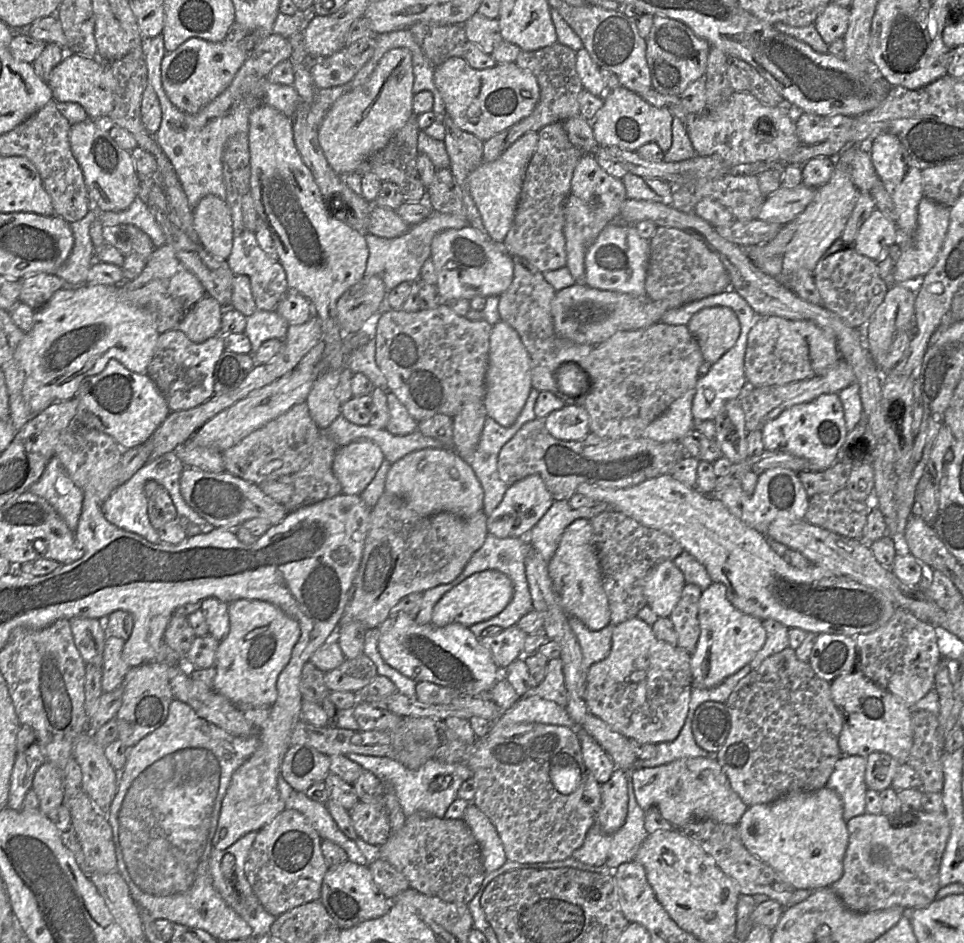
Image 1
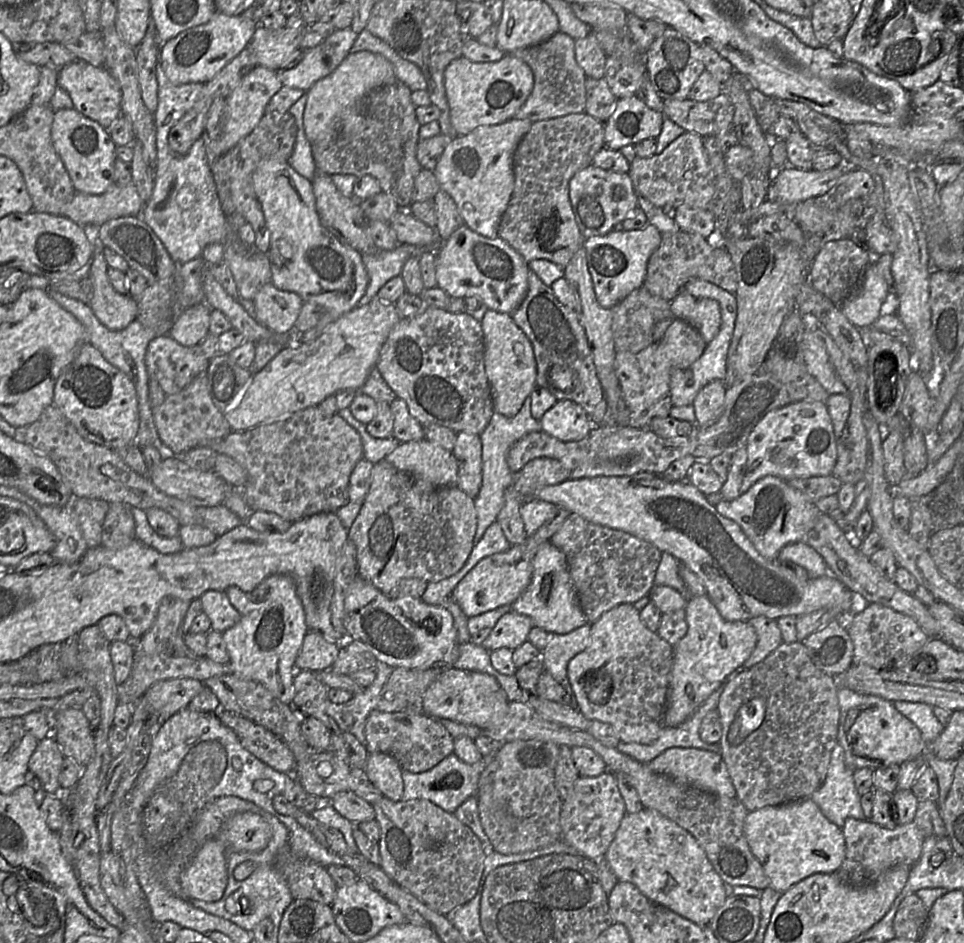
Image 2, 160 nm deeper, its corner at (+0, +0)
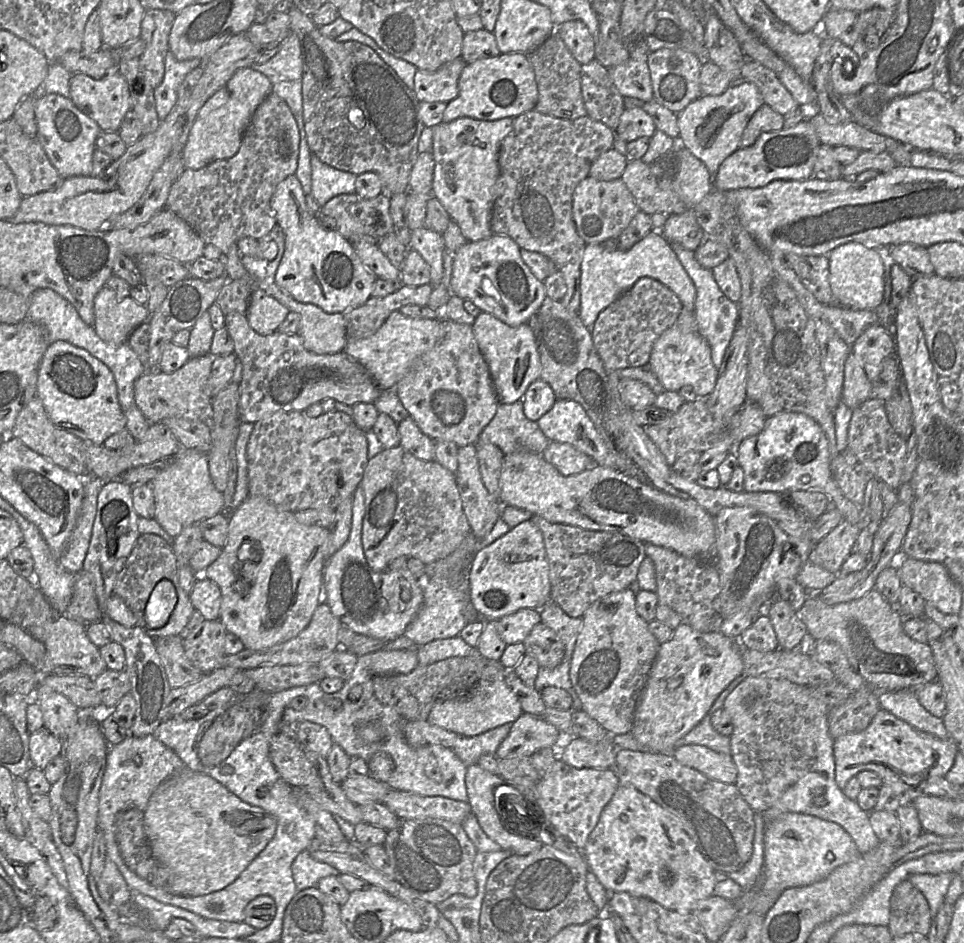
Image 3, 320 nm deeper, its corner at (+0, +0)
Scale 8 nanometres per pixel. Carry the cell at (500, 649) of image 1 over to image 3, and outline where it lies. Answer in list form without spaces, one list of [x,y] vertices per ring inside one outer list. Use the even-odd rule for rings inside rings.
[[[521,608],[511,614],[505,615],[496,620],[496,628],[499,637],[507,644],[523,642],[535,624],[541,620],[539,609]]]

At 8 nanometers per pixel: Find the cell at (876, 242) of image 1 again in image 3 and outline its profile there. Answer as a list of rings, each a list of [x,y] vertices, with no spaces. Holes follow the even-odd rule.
[[[912,243],[897,244],[889,247],[889,254],[894,263],[914,278],[935,274],[926,247]]]

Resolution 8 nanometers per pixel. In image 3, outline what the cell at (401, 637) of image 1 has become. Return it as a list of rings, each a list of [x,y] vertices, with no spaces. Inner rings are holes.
[[[360,486],[352,495],[352,525],[348,540],[325,563],[323,596],[332,614],[355,634],[390,642],[404,635],[420,610],[423,585],[407,570],[374,572],[367,563],[362,546],[365,497]]]

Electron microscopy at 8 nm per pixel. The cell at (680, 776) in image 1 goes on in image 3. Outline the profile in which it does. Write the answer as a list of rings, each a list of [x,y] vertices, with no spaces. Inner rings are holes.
[[[684,745],[672,752],[682,765],[693,768],[708,778],[725,784],[735,784],[737,768],[731,755],[717,753],[705,746]]]

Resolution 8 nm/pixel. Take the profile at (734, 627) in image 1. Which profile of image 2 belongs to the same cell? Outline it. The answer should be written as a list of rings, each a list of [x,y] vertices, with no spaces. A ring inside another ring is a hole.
[[[707,595],[690,597],[685,607],[687,633],[673,646],[669,693],[664,727],[686,721],[696,709],[752,654],[757,634],[747,621],[727,621]]]

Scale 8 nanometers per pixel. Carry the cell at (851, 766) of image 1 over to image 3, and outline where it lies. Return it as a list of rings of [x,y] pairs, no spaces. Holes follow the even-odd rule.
[[[827,715],[821,717],[815,747],[816,756],[811,770],[790,786],[769,809],[761,813],[765,826],[785,813],[808,814],[840,825],[851,836],[860,853],[873,850],[880,840],[871,826],[869,814],[856,800],[848,798],[835,782],[834,739],[828,731]]]

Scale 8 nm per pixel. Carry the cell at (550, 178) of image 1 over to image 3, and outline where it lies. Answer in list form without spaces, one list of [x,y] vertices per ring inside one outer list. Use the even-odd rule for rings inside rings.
[[[531,110],[514,118],[513,128],[500,146],[498,163],[505,189],[493,205],[492,232],[509,236],[521,249],[543,254],[553,263],[566,285],[560,301],[570,313],[579,312],[581,262],[587,245],[578,235],[573,220],[573,192],[589,176],[593,162],[613,147],[614,138],[613,129],[588,115],[577,119],[562,119]]]

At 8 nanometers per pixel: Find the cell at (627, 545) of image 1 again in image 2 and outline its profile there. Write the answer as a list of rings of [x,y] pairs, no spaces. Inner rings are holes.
[[[571,513],[551,536],[550,542],[566,556],[574,590],[588,623],[595,622],[604,612],[621,603],[635,603],[648,595],[654,586],[662,552],[627,532],[592,523]]]

